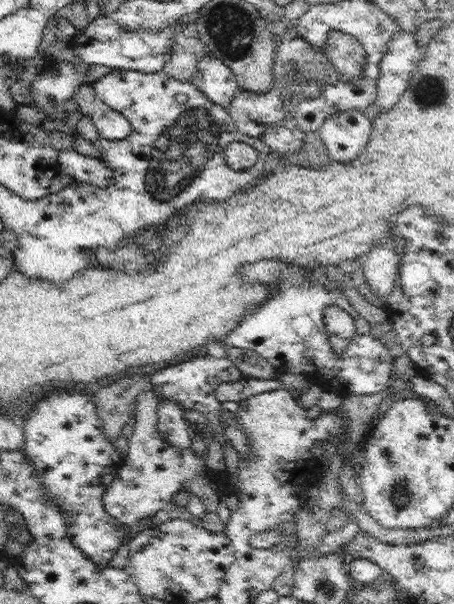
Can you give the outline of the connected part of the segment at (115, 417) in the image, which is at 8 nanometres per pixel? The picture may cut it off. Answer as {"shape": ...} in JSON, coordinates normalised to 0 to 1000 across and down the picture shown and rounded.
{"shape":[[[273,623],[211,649],[211,679],[229,700],[229,720],[244,733],[282,702],[295,666],[317,642],[317,623]]]}

